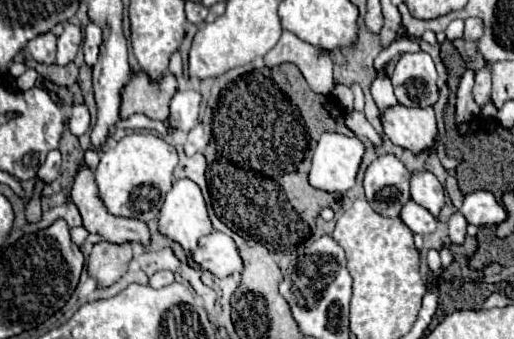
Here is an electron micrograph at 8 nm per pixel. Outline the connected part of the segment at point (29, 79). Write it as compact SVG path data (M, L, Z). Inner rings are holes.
M28 69L24 75L20 75L20 77L16 79L16 83L18 83L18 87L20 87L22 91L26 91L26 89L36 87L36 79L38 79L38 73L36 73L34 69Z

